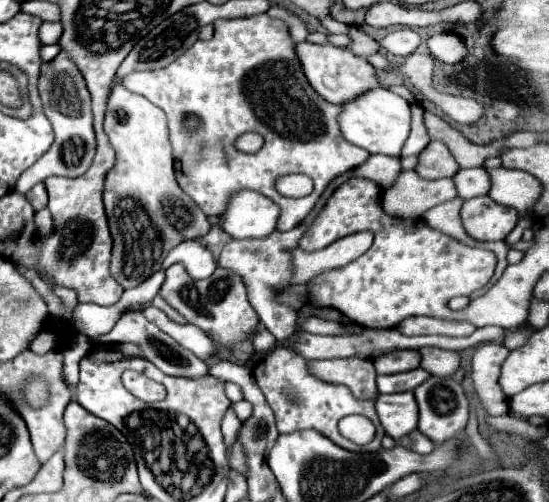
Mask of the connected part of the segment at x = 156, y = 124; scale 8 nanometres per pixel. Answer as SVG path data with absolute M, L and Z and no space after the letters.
M117 83L107 101L103 126L117 155L113 169L105 178L103 191L113 237L111 275L115 275L123 289L129 289L159 271L173 247L187 239L207 235L209 219L175 181L167 119L159 107Z

